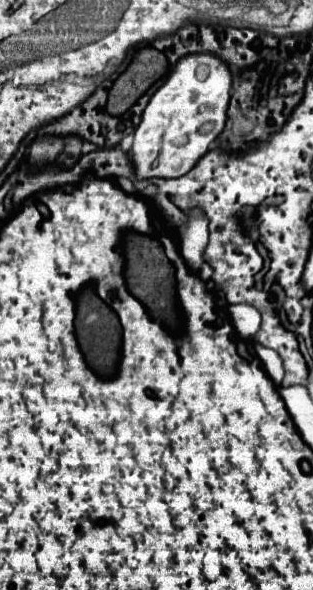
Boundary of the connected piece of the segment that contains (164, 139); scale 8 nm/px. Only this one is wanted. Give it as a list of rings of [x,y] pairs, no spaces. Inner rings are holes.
[[[213,54],[181,58],[147,104],[129,152],[137,180],[179,178],[215,144],[225,128],[231,98],[231,74]]]

